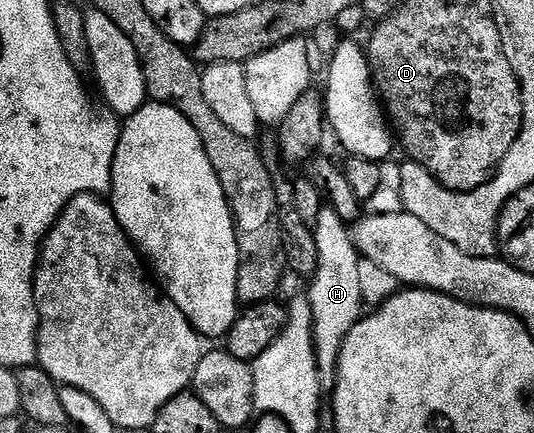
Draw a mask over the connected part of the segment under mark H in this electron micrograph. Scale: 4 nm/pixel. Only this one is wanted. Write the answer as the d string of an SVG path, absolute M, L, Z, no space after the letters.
M324 205L317 221L313 224L317 247L317 267L310 280L311 292L305 298L313 309L313 337L315 338L315 360L319 366L319 384L324 392L335 389L335 374L339 364L341 345L361 318L365 304L361 297L361 284L357 265L360 254L355 250L355 241L348 220Z

